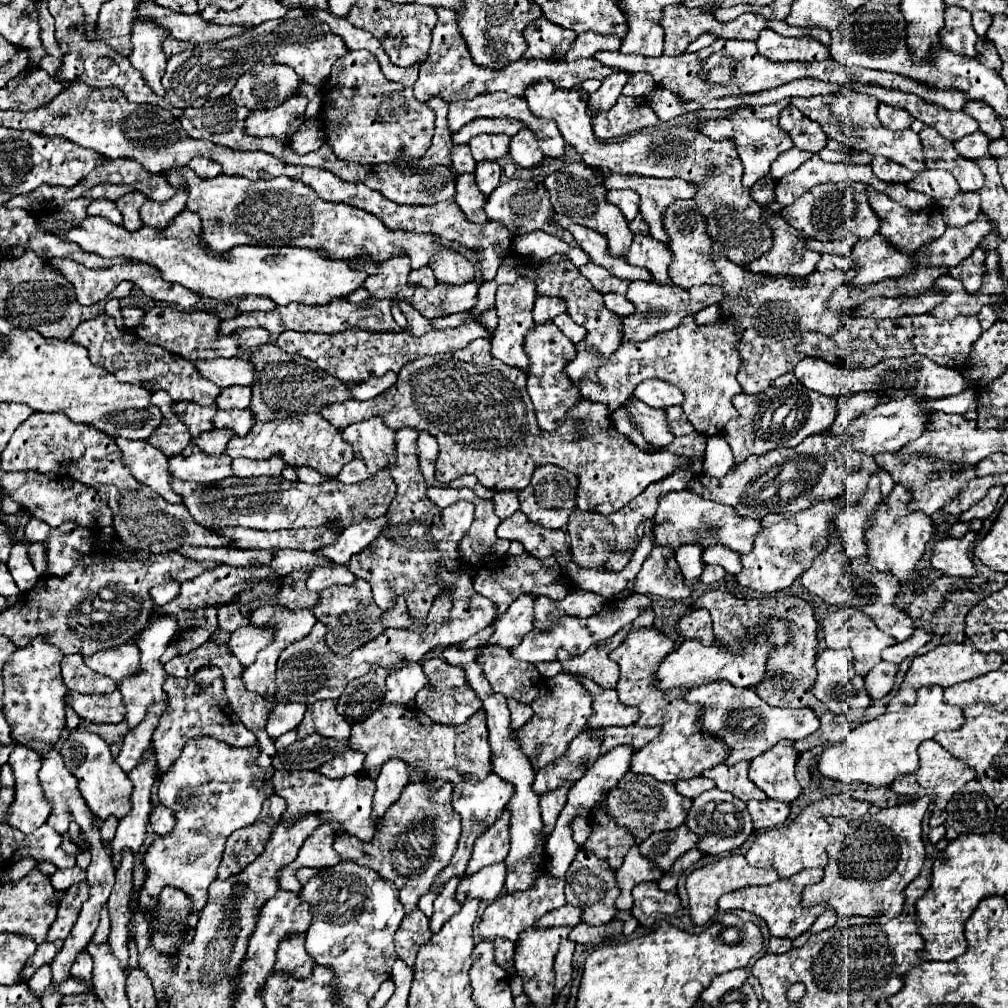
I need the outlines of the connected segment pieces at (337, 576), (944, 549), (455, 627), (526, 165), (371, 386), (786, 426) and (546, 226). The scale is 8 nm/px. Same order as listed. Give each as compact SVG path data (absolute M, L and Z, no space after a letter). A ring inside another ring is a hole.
M336 565L336 567L316 567L314 571L310 571L308 579L306 579L306 587L308 591L322 591L330 585L350 585L354 583L354 575L348 571L346 565Z
M972 535L964 539L942 539L932 549L932 567L942 571L944 575L958 575L958 577L974 577L976 567L970 559L970 541Z
M440 565L436 579L440 581L442 591L432 603L432 609L426 617L426 627L420 627L414 631L388 629L388 633L382 633L380 637L376 637L376 641L368 641L368 645L362 645L360 649L356 649L356 653L350 653L348 657L336 657L336 653L328 649L328 645L324 643L326 625L320 625L318 621L312 627L312 633L308 637L288 645L288 649L284 649L284 653L280 655L278 669L276 669L276 685L278 685L276 697L304 703L304 705L312 705L312 701L320 701L320 699L336 701L352 679L362 677L378 667L396 667L398 661L402 659L422 661L424 653L428 653L430 649L438 645L442 647L456 645L458 641L468 639L470 635L490 625L490 621L496 617L496 605L474 591L472 577L466 565L462 565L458 571L448 571L444 565Z
M520 129L510 143L510 157L522 169L534 171L544 165L544 153L538 147L538 139L530 129Z
M386 373L384 377L372 377L364 383L352 383L350 393L354 399L364 401L364 399L372 399L372 397L388 391L394 383L396 383L396 373Z
M804 385L796 387L796 403L786 401L782 397L774 397L770 393L764 393L764 395L740 393L734 397L732 403L740 415L736 421L728 421L722 435L734 453L736 465L740 465L740 461L746 461L746 457L750 457L750 455L768 453L778 447L796 447L808 435L826 431L836 417L836 399L828 397L828 395L820 395L812 389L806 389ZM766 403L770 405L770 411L762 413L762 405L766 405Z
M510 179L510 181L500 183L494 189L494 193L488 197L488 201L484 205L484 211L486 211L488 219L494 219L494 221L500 221L502 225L506 225L512 235L524 235L524 233L542 229L542 231L546 231L550 235L556 235L558 239L562 239L562 241L566 241L570 245L576 245L576 241L572 239L572 233L564 231L560 225L556 225L556 221L552 221L556 211L552 209L552 205L548 201L548 191L540 181L534 181L534 179Z

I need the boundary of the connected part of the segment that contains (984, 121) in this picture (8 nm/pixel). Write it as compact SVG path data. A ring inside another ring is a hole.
M970 101L964 111L980 123L980 131L986 133L990 139L1004 137L1004 127L1000 125L996 111L990 105L984 105L984 101Z

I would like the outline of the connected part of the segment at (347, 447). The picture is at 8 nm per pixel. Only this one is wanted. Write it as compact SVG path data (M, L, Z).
M320 413L286 417L280 421L256 421L254 427L244 437L232 437L228 441L226 455L232 459L248 457L248 459L268 459L280 453L288 465L312 467L326 477L338 477L340 469L354 458L352 446L342 439L341 433Z

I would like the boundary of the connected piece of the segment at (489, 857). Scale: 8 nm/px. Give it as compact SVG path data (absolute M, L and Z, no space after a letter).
M508 809L502 813L502 817L484 833L476 839L472 857L468 861L468 875L474 875L486 865L494 865L506 859L508 855L508 821L510 813Z

